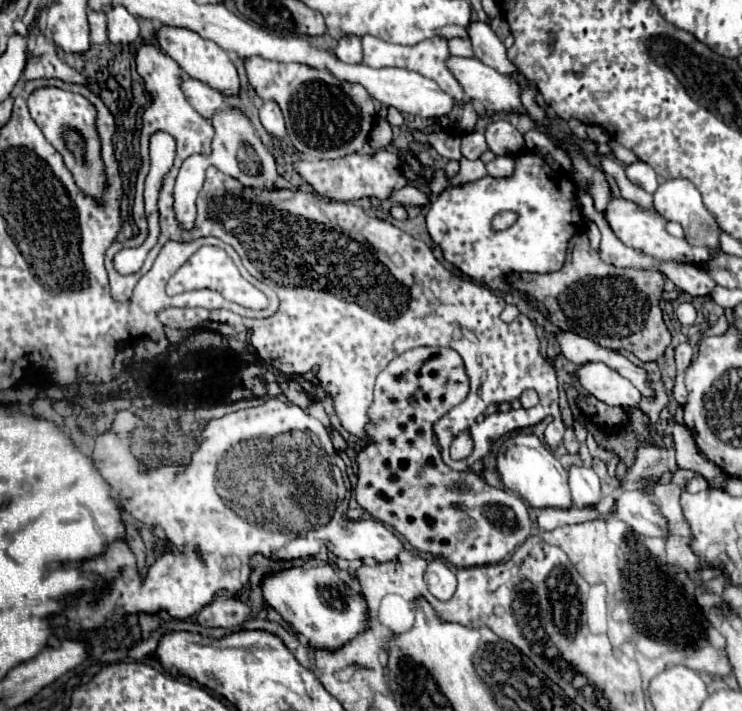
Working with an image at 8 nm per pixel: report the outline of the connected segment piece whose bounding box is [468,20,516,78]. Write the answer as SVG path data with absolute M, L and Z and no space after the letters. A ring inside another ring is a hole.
M472 20L468 24L468 38L470 38L474 54L480 62L496 68L498 72L502 72L506 76L516 78L516 66L508 60L502 40L494 34L494 30L488 24Z

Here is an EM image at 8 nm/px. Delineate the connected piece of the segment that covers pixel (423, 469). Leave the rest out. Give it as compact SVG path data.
M424 346L400 354L376 380L374 404L370 408L372 424L366 428L372 444L358 454L358 504L372 514L372 518L392 526L420 552L444 558L456 568L498 564L530 536L528 510L516 494L488 486L474 472L454 472L442 462L440 450L434 444L434 422L458 406L468 392L470 380L464 370L464 360L456 350Z

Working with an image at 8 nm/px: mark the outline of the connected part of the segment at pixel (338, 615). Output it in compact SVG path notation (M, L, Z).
M320 560L320 576L306 576L304 568L290 568L266 576L262 592L264 600L282 616L282 620L288 622L294 632L302 634L314 648L338 650L368 628L368 606L364 596L352 592L328 562Z

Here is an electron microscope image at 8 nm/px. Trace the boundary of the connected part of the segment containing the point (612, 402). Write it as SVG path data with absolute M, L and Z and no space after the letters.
M602 362L582 364L578 370L578 378L588 394L596 396L600 402L616 408L636 408L642 400L638 388L622 378L616 370L608 368Z

